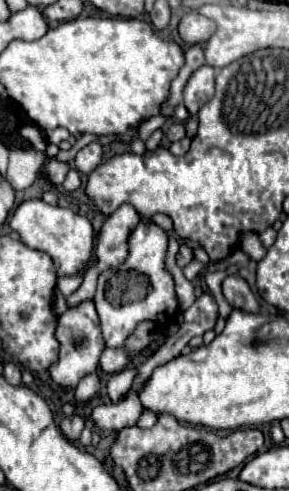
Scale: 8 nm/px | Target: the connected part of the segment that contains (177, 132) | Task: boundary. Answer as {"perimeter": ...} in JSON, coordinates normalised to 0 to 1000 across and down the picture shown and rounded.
{"perimeter":[[[599,251],[599,255],[571,267],[571,279],[578,279],[585,291],[606,291],[606,287],[633,283],[633,279],[640,279],[640,255],[633,255],[633,251]]]}

